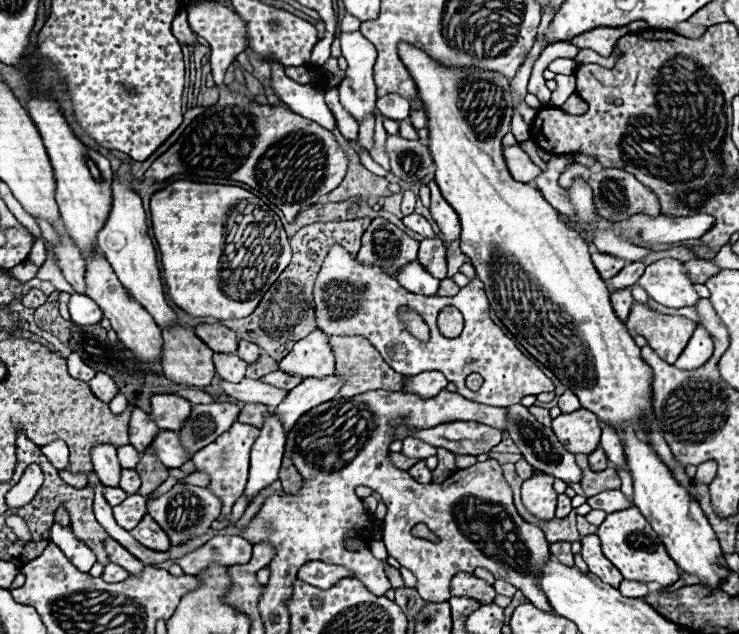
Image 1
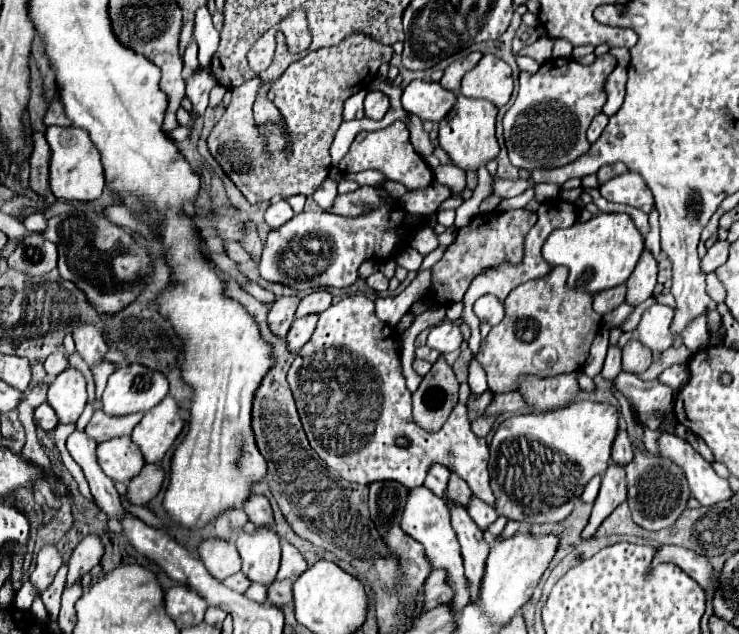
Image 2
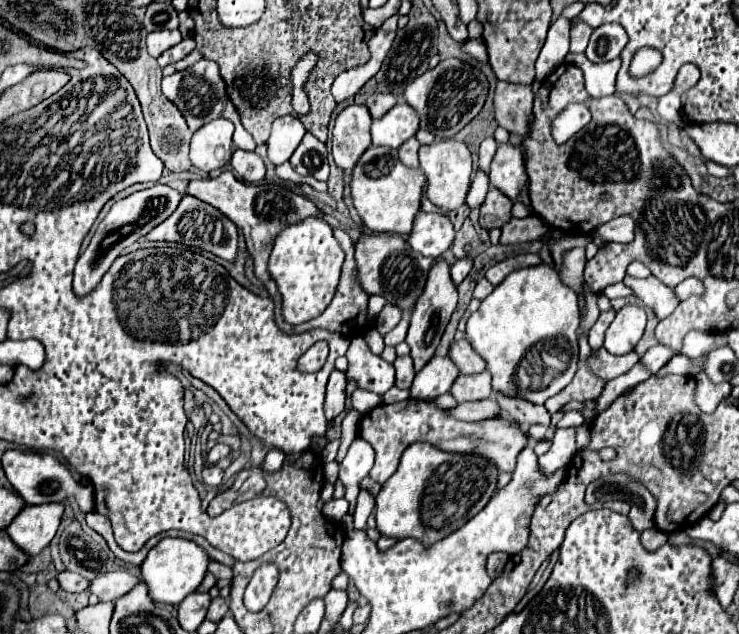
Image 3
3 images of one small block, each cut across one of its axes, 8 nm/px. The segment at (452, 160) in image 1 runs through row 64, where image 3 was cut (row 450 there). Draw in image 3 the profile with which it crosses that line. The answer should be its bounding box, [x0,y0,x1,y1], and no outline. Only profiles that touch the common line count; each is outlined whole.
[376,442,498,544]

